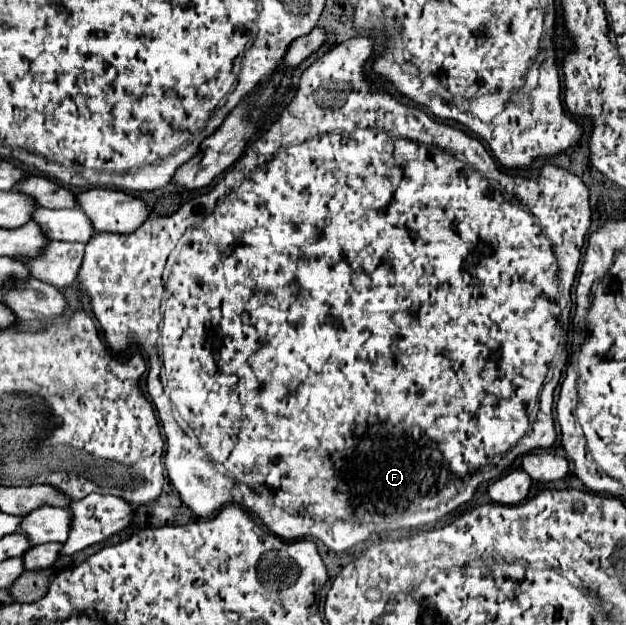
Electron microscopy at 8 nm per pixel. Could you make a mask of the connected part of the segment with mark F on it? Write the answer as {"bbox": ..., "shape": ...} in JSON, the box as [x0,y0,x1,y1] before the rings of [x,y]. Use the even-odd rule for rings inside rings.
{"bbox":[79,37,591,553],"shape":[[[355,37],[349,39],[337,47],[333,47],[329,53],[319,57],[313,65],[309,65],[299,79],[297,91],[293,99],[283,107],[283,111],[259,133],[259,137],[245,149],[243,157],[239,157],[233,167],[225,173],[223,179],[217,181],[217,185],[209,193],[201,193],[191,197],[177,213],[171,217],[155,217],[147,219],[139,229],[133,233],[95,233],[87,245],[85,245],[85,259],[79,271],[79,281],[85,287],[93,313],[97,321],[101,323],[105,331],[105,339],[113,351],[121,351],[127,347],[135,347],[135,343],[147,353],[149,357],[149,395],[151,401],[155,403],[163,433],[167,437],[167,453],[165,453],[165,469],[167,475],[173,483],[173,487],[179,491],[181,499],[191,507],[193,513],[199,517],[211,517],[213,513],[221,511],[225,505],[241,505],[245,507],[251,515],[259,517],[269,531],[273,531],[277,537],[293,541],[293,539],[319,539],[327,545],[327,549],[339,553],[345,551],[353,545],[363,543],[371,533],[385,531],[385,529],[399,529],[399,527],[417,527],[417,523],[431,523],[447,515],[449,511],[457,509],[459,505],[467,503],[475,489],[485,483],[493,481],[503,471],[517,459],[521,453],[533,451],[533,449],[549,449],[555,443],[555,425],[553,425],[553,391],[557,387],[559,375],[551,373],[553,359],[559,355],[559,345],[563,339],[563,331],[569,323],[569,311],[571,311],[571,285],[579,267],[579,257],[581,257],[581,247],[585,233],[591,225],[591,207],[589,207],[589,191],[585,183],[559,167],[545,165],[541,175],[535,179],[519,177],[509,171],[503,171],[489,151],[483,147],[483,143],[475,137],[469,137],[461,129],[443,125],[431,117],[427,117],[417,105],[411,103],[401,103],[395,97],[391,97],[385,91],[375,91],[369,87],[365,81],[363,73],[363,63],[373,53],[373,41],[369,37]]]}

